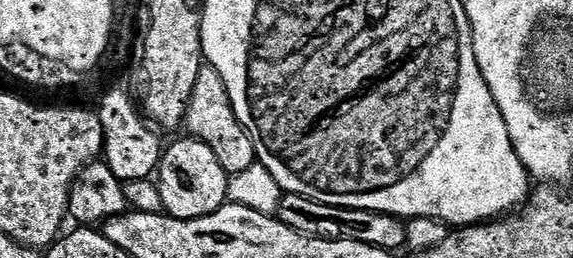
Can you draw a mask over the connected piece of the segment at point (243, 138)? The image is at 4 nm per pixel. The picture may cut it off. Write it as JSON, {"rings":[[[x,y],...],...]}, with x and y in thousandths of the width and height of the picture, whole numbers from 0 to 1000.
{"rings":[[[356,248],[349,264],[349,295],[342,295],[342,341],[335,341],[335,388],[325,422],[321,504],[330,531],[344,535],[347,550],[370,574],[377,620],[384,620],[384,651],[391,651],[396,682],[426,667],[450,628],[440,543],[405,419],[398,341],[391,341],[384,279],[377,279],[377,264],[370,264],[365,248]]]}

